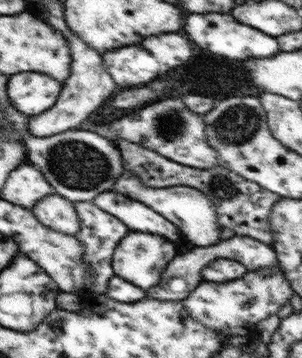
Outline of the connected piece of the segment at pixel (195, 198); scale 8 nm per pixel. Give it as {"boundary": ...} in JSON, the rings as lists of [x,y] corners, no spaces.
{"boundary":[[[123,173],[116,181],[113,189],[117,193],[131,195],[131,199],[139,199],[141,203],[147,203],[147,207],[151,207],[153,211],[157,211],[159,215],[169,219],[173,225],[177,225],[193,245],[207,247],[207,245],[215,245],[220,242],[223,228],[219,226],[215,204],[201,190],[193,189],[193,187],[151,189],[151,187],[143,187],[141,181],[129,173]]]}

